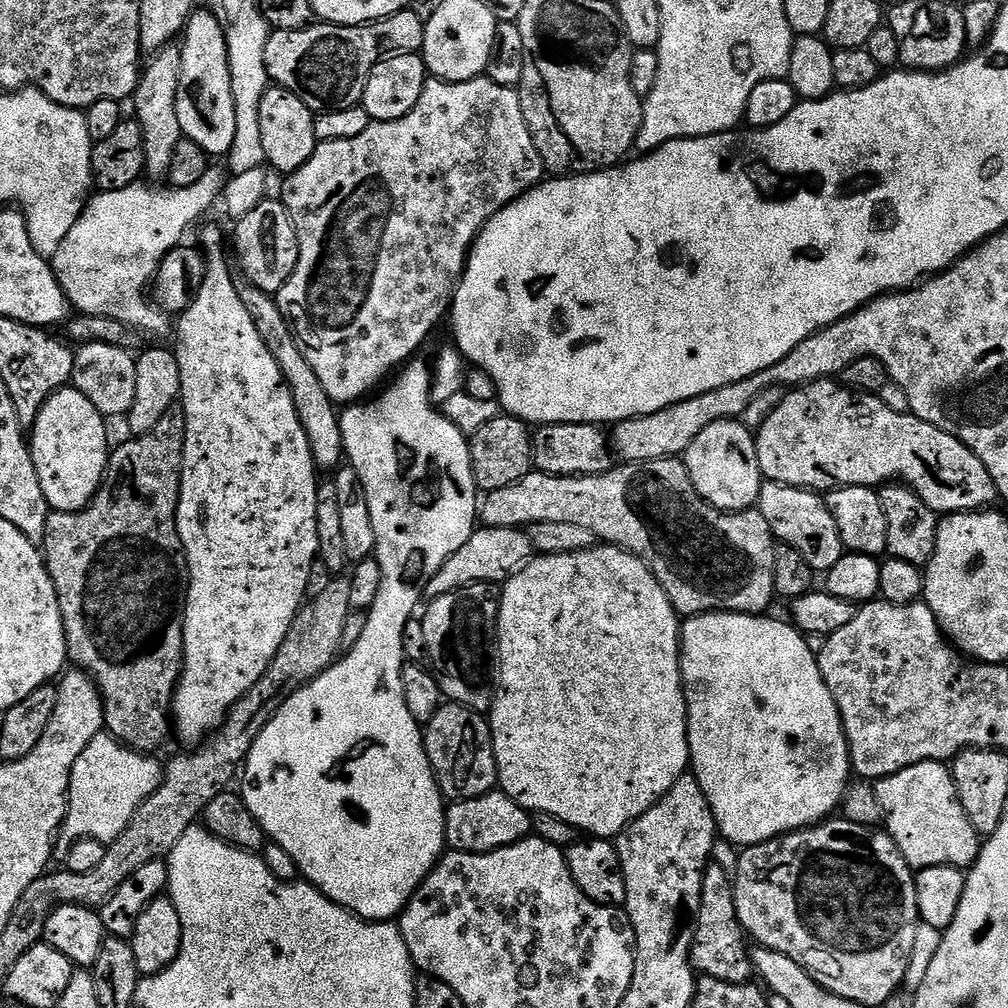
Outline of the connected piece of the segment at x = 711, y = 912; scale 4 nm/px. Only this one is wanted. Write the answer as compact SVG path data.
M717 862L709 863L702 882L702 902L696 916L696 931L692 937L692 966L700 976L718 978L718 982L746 984L753 979L750 940L738 918L730 872Z

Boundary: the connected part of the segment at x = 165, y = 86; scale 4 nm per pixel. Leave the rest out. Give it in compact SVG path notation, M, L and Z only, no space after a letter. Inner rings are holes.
M169 46L160 49L147 61L146 67L141 71L140 84L134 93L136 112L134 119L140 123L142 138L144 139L144 170L150 177L167 177L170 168L170 157L174 154L174 146L182 138L178 126L178 74L182 70L182 58L179 47Z

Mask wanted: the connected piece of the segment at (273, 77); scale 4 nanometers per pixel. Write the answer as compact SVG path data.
M404 8L385 20L358 26L342 26L313 22L302 30L293 32L273 31L266 42L266 70L269 81L275 87L290 90L290 94L298 94L302 102L314 114L346 110L350 106L360 104L364 99L366 82L374 70L374 66L385 56L401 56L402 54L420 54L424 50L424 20L412 8Z

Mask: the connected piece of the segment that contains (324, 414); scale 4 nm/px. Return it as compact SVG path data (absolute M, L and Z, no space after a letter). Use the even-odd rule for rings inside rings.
M243 278L236 280L236 289L238 298L242 298L242 306L246 306L254 326L258 329L258 334L262 334L262 342L266 342L266 350L274 354L274 362L278 362L286 386L292 391L296 412L300 415L300 421L306 430L306 438L310 442L310 454L316 459L317 469L332 467L335 469L345 459L344 435L340 429L340 412L337 405L333 404L330 394L322 390L322 381L318 379L318 374L314 374L314 366L306 362L306 354L302 354L296 335L286 322L275 295L258 290L258 286Z

